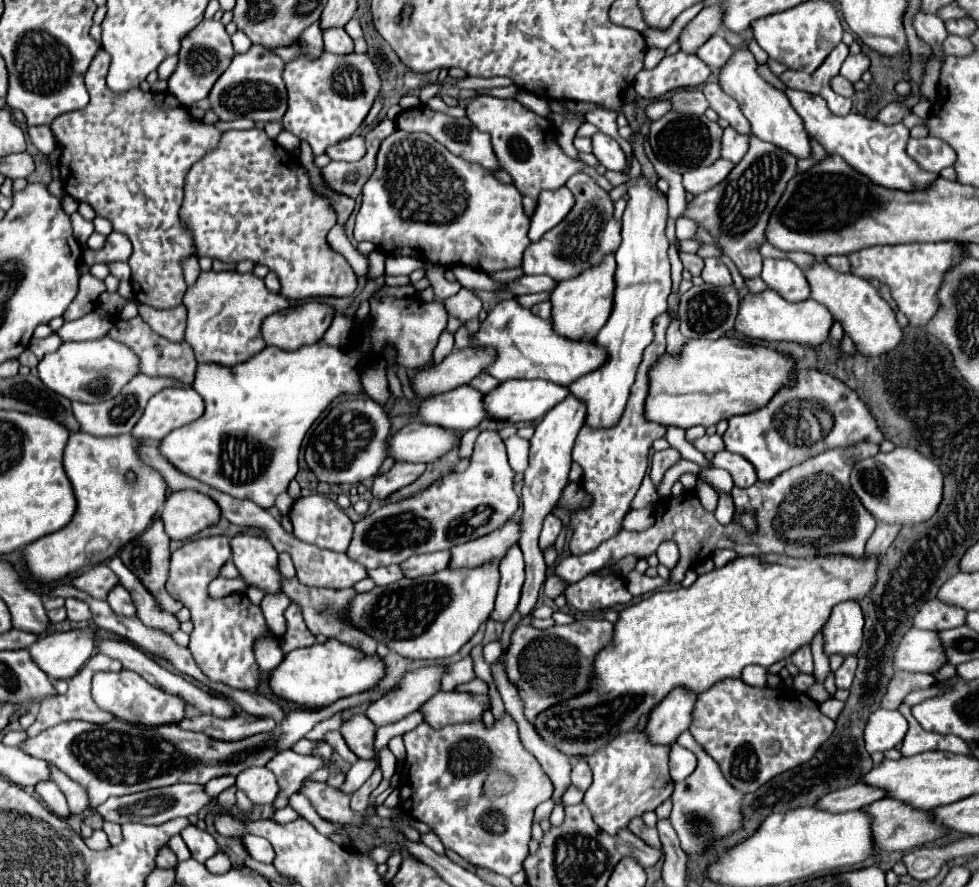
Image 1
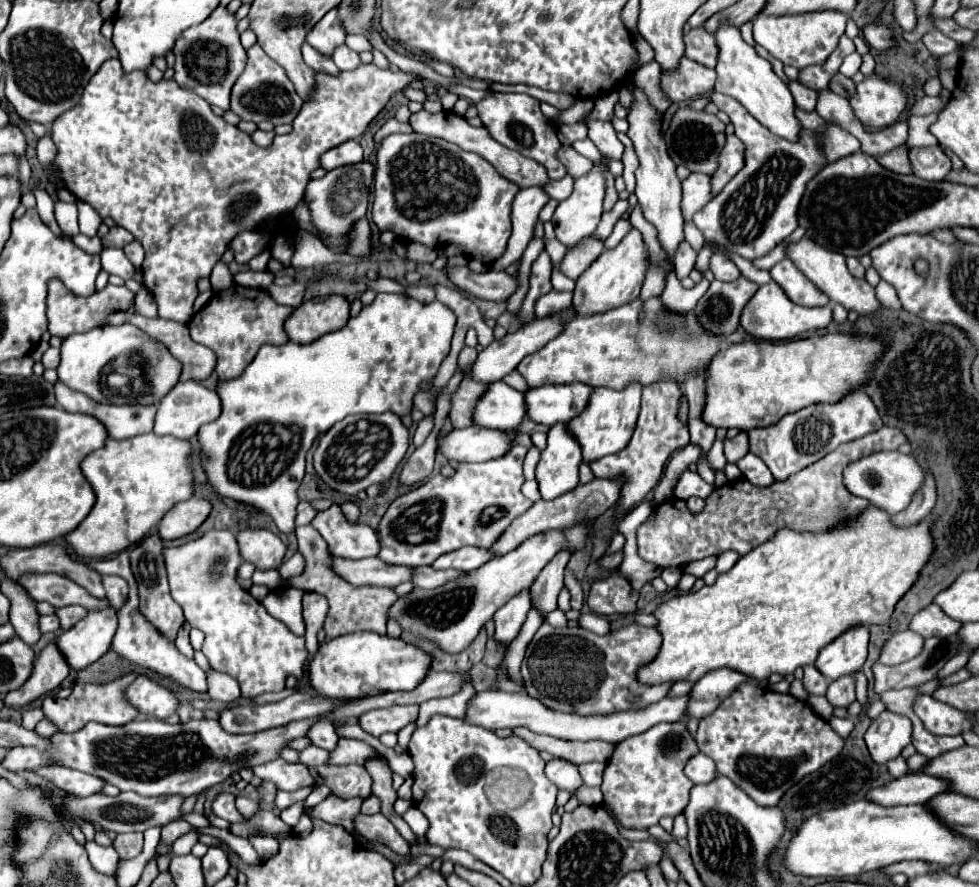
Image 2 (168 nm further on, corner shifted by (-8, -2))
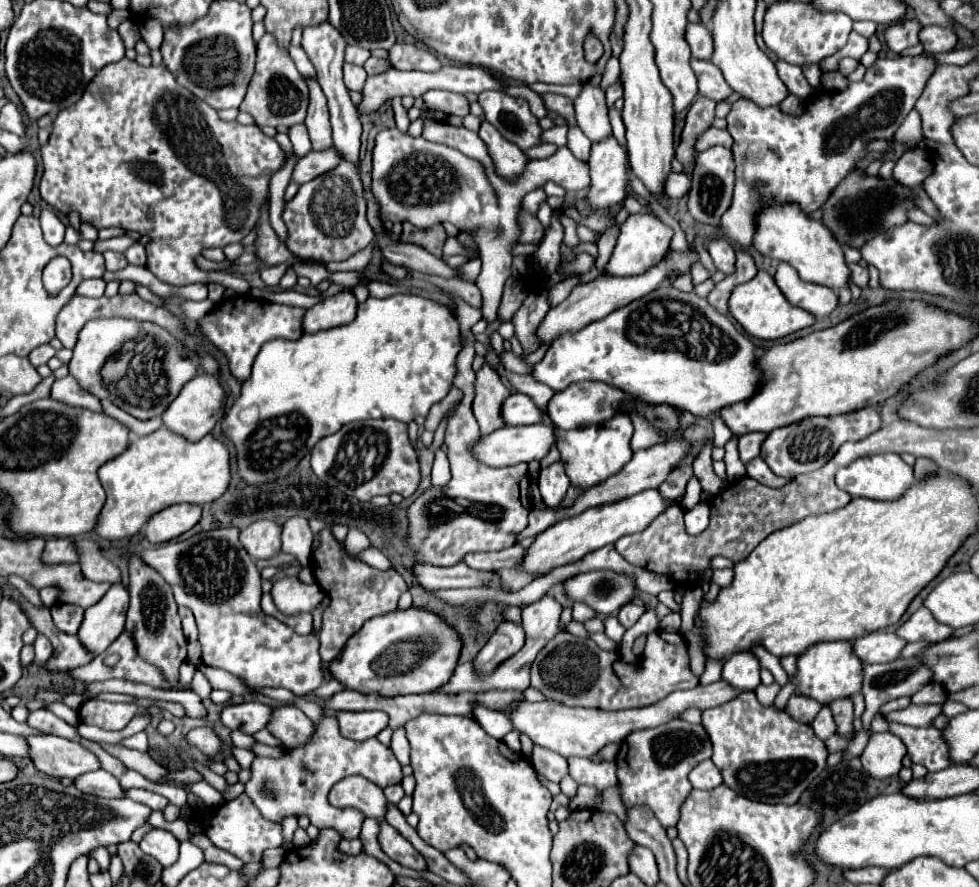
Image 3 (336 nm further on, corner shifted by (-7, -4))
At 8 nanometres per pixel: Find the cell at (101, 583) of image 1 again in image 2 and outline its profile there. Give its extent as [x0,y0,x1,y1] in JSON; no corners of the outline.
[1,544,105,598]

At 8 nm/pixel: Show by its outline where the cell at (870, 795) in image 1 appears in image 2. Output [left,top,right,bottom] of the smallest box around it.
[867,774,947,806]

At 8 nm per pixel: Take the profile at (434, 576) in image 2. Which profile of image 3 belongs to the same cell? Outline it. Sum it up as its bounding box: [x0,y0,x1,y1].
[496,568,533,592]

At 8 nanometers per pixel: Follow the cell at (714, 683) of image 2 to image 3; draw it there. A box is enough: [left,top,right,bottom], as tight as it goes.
[722,650,760,690]

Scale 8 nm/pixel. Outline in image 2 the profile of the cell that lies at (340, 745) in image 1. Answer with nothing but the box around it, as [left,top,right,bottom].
[309,720,339,750]

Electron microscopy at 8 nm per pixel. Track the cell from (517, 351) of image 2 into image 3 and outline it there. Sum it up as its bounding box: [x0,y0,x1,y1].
[538,248,698,344]

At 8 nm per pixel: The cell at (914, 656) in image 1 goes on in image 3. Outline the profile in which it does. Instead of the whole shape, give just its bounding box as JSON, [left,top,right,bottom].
[852,632,906,664]

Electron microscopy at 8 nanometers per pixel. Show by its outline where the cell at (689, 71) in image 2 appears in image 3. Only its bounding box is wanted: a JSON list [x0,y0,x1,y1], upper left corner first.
[692,60,732,102]

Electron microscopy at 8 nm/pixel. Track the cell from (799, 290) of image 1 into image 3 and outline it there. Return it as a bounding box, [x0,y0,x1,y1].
[774,264,838,318]

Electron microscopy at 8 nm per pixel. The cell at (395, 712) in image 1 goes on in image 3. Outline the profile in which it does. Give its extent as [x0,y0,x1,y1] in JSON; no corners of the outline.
[338,712,388,742]

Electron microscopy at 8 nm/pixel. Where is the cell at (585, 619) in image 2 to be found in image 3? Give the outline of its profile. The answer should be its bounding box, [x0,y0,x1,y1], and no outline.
[604,616,624,642]

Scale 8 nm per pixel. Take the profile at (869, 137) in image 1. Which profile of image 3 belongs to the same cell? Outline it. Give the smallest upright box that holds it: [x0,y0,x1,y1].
[776,60,814,102]

